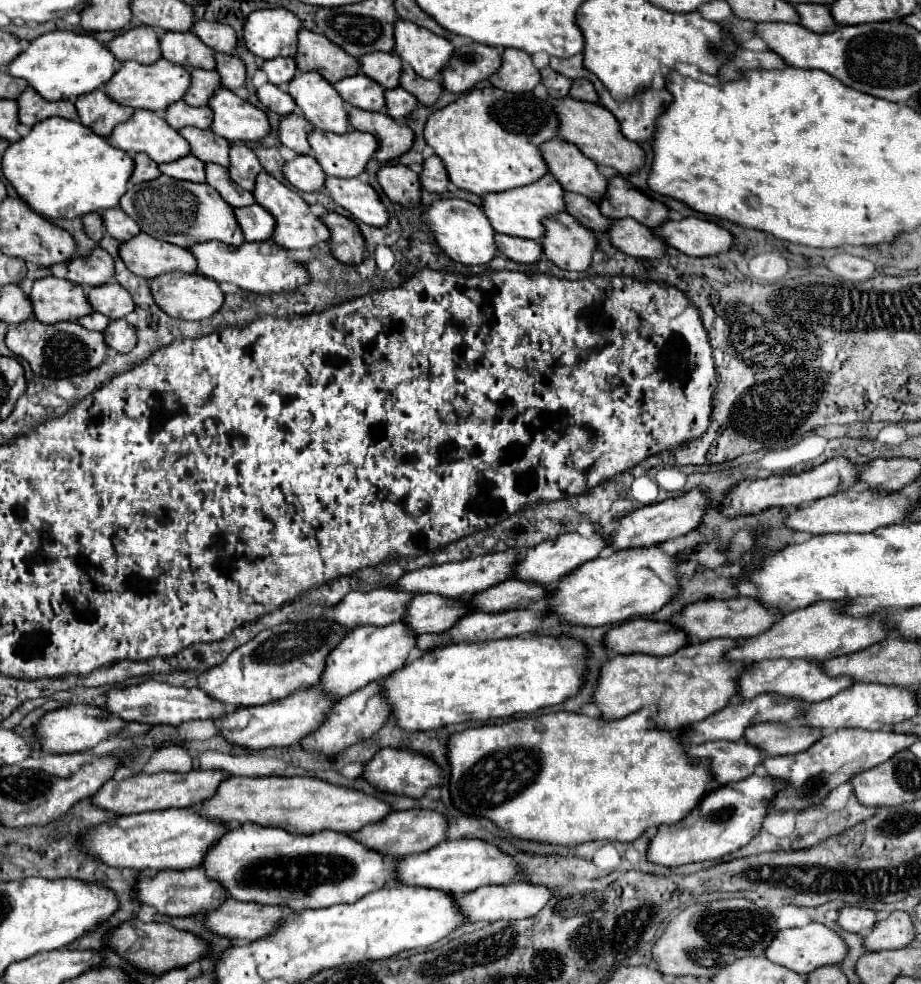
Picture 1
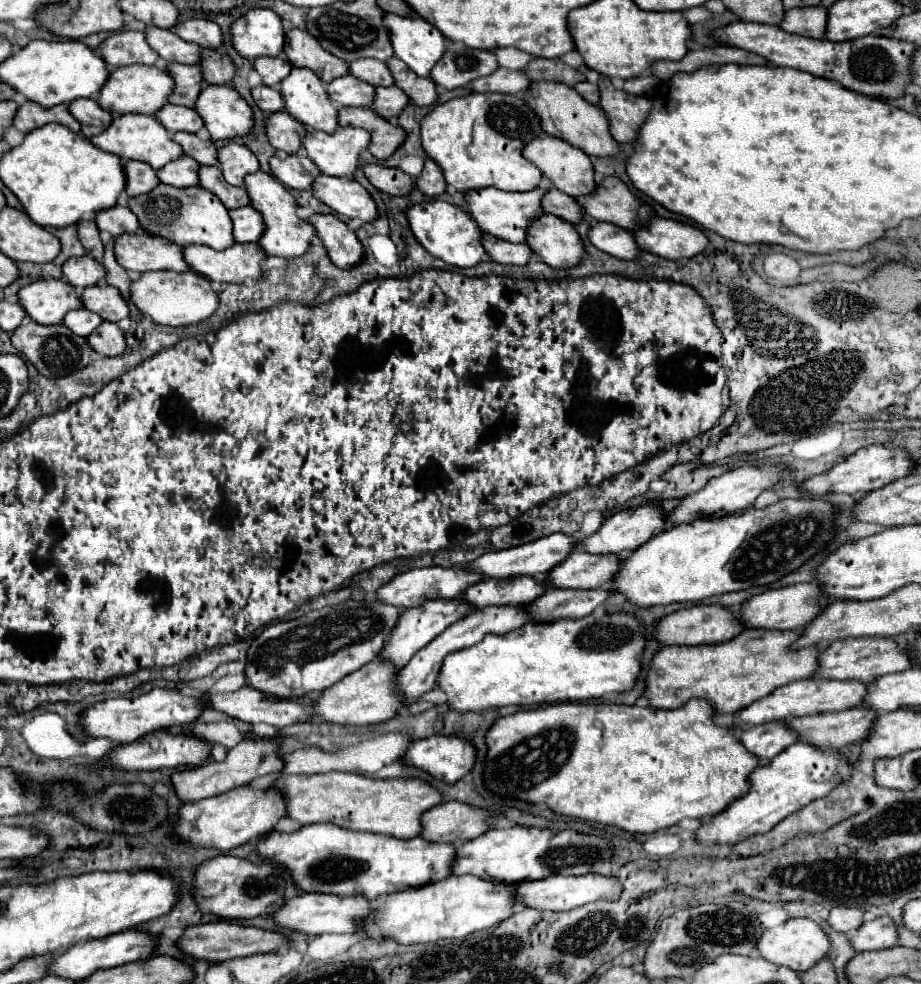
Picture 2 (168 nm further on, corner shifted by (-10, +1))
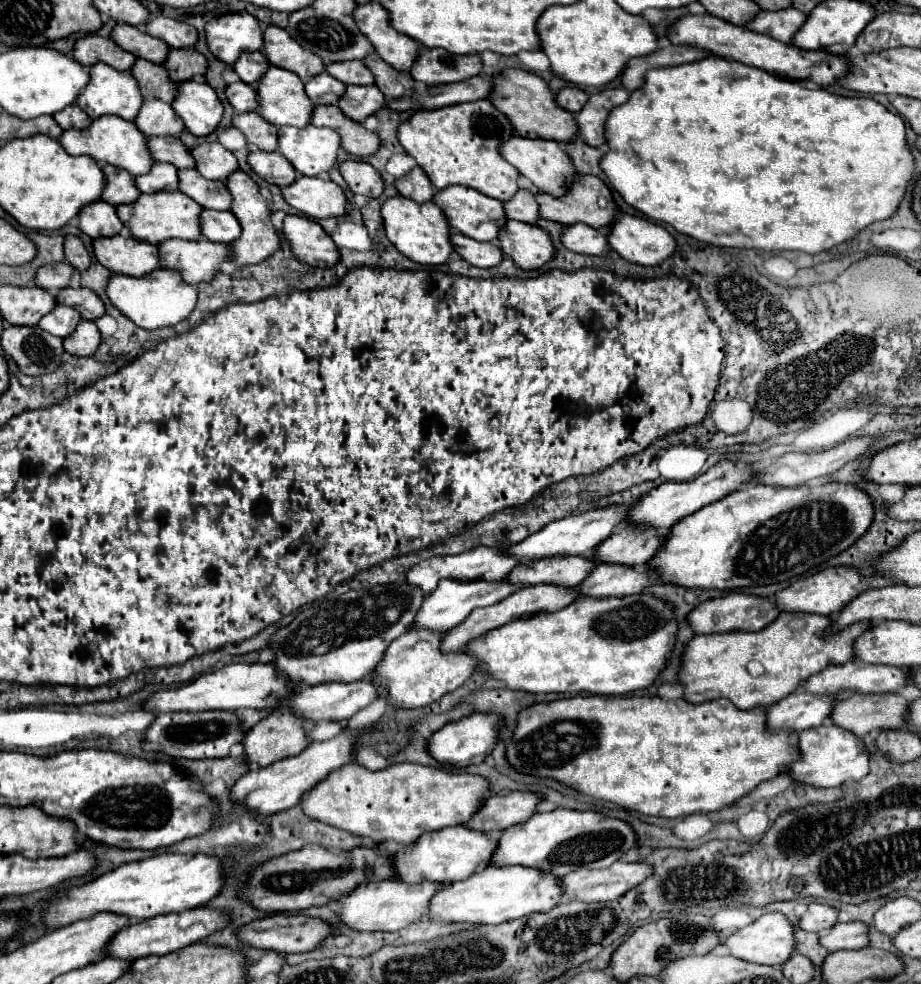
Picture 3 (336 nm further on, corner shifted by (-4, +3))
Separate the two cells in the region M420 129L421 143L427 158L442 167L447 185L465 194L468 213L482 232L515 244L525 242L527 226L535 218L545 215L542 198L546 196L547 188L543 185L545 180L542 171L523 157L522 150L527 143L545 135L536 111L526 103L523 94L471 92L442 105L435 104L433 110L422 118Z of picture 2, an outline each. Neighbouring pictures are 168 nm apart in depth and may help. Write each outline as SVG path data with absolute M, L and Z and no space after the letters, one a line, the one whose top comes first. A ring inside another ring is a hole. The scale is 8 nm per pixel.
M471 92L456 97L444 104L435 104L433 110L421 121L421 143L427 158L442 167L447 185L467 194L475 189L496 188L506 192L531 191L543 185L542 171L523 157L522 150L527 143L545 135L542 123L534 109L524 100L523 94Z
M544 185L525 192L506 192L496 188L475 189L465 194L466 208L483 233L515 244L523 243L527 238L527 226L531 225L535 218L545 215L542 198L546 196L546 192Z

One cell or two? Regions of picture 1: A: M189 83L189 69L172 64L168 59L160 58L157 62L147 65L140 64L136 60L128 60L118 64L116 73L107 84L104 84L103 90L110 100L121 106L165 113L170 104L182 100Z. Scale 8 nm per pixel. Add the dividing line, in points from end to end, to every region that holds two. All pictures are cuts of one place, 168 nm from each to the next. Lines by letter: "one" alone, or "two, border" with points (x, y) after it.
A: one

